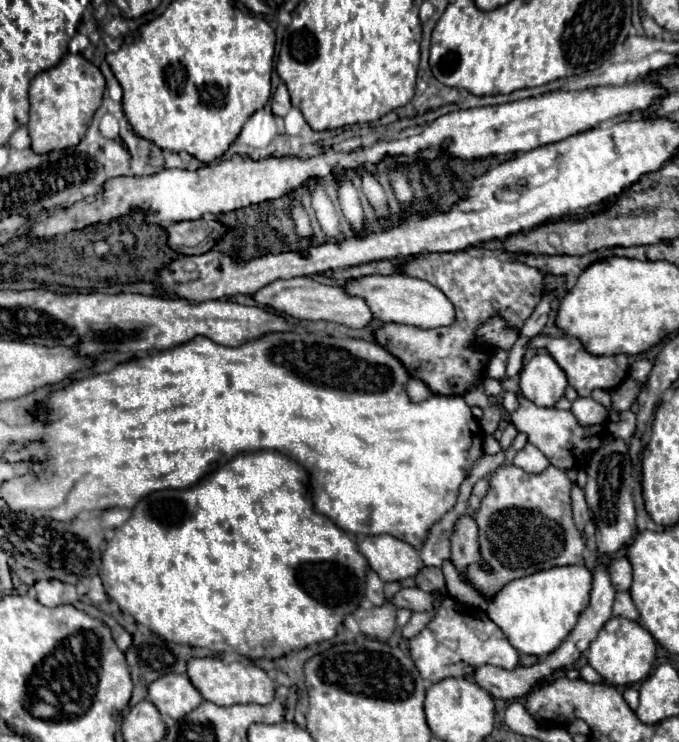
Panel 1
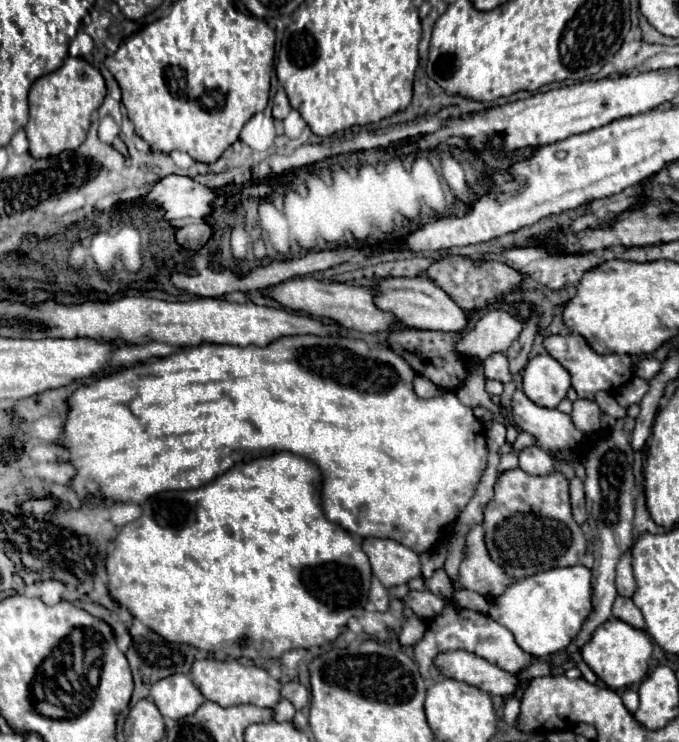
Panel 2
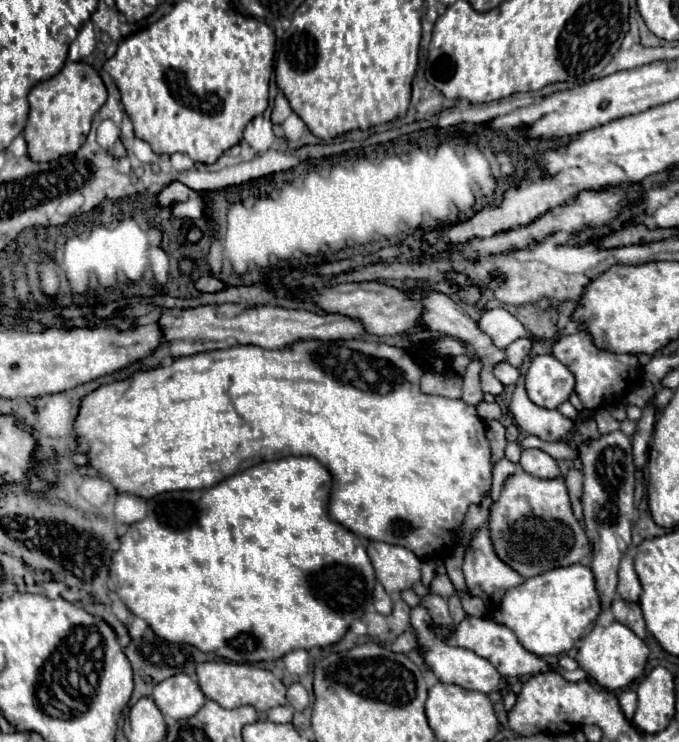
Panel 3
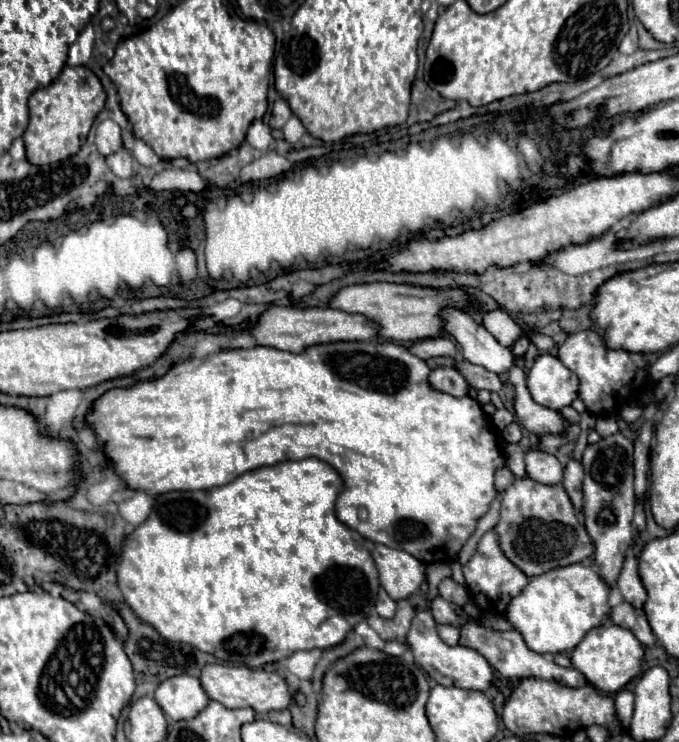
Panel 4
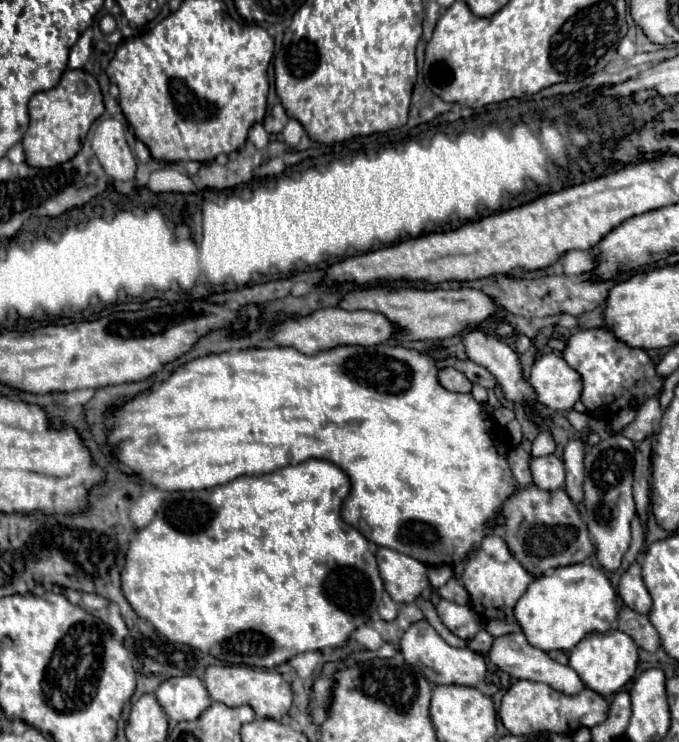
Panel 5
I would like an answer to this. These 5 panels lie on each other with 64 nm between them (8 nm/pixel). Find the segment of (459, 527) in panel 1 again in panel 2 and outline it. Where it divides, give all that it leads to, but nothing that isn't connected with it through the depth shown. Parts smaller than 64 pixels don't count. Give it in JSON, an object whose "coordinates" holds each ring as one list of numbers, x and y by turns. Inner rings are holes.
{"coordinates":[[474,526,466,536,466,550,464,560,460,564,460,582,464,588,478,592,480,596,494,600,500,596,514,578,504,572,490,556,484,544,484,528]]}

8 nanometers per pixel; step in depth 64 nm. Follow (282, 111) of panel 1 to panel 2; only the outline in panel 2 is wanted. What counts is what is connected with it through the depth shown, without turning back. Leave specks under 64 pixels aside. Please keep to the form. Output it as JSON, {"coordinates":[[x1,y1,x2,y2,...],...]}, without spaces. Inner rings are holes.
{"coordinates":[[278,88,276,96,274,96,274,104,272,104,272,116,276,120,284,120,290,114,290,110,292,110,292,106,288,102,288,96,286,96,284,88]]}

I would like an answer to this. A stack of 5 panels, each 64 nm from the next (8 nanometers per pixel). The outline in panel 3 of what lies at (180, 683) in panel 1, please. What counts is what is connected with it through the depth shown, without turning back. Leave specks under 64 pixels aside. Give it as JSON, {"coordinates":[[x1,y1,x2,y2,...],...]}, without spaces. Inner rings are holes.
{"coordinates":[[176,674,162,680,156,684,152,698,160,712,174,720,194,716,206,702,206,696,200,690,198,682,188,674]]}

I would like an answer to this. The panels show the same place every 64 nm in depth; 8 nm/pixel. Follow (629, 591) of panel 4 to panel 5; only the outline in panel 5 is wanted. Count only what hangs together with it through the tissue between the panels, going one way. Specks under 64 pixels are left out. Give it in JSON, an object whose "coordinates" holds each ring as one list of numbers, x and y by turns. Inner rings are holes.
{"coordinates":[[634,562,620,578,620,584,618,584,618,596,620,600,624,602,624,606,632,608,634,612,640,612,640,614,648,614,650,608,652,608,652,598,642,582,642,568,638,562]]}

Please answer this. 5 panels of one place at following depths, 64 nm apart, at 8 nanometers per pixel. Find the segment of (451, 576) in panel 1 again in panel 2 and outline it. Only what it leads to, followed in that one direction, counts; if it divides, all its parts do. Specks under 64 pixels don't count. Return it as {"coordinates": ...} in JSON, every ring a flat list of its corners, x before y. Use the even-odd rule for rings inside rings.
{"coordinates":[[458,590,458,592,454,592,454,600,462,608,474,610,474,612,480,612,480,614,486,614,488,608,490,608,490,604,486,602,486,598,480,596,480,594,476,594,476,592,472,592,472,590]]}

